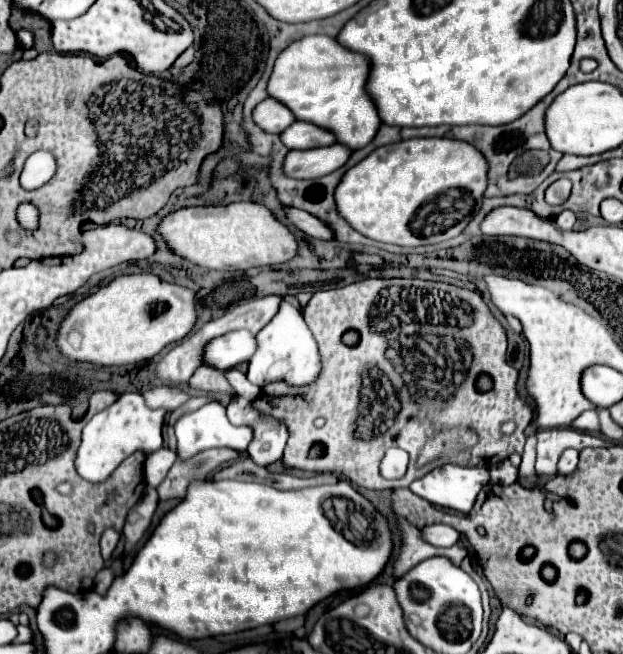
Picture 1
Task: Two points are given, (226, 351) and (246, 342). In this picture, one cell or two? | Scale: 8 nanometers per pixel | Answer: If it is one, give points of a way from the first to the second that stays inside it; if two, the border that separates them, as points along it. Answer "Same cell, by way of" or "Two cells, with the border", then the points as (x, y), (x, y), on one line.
Same cell, by way of (236, 352)

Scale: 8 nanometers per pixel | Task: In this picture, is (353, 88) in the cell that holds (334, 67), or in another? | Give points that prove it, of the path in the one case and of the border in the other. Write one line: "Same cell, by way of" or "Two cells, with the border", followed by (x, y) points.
Same cell, by way of (358, 80)

